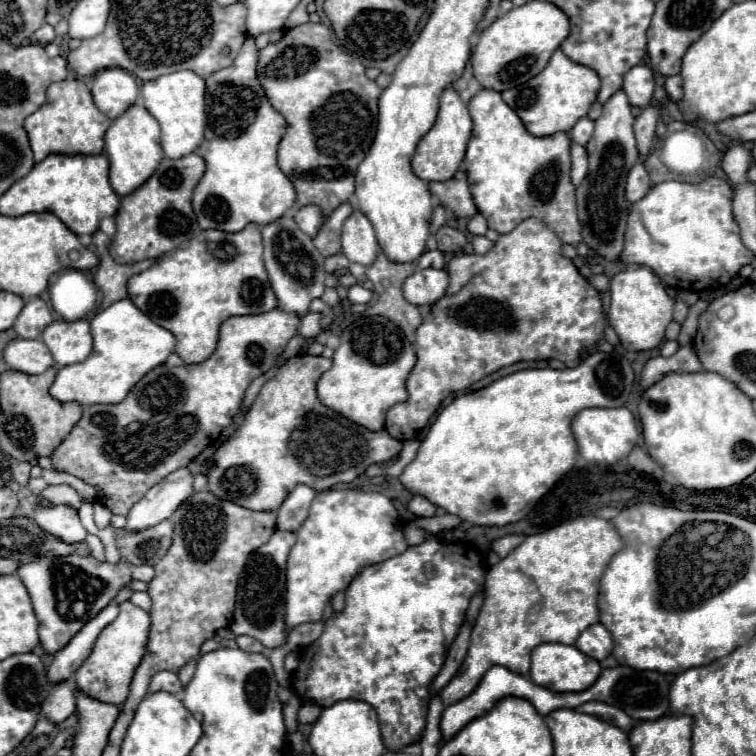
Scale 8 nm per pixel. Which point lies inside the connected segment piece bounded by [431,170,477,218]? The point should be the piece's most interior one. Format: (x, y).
(454, 193)

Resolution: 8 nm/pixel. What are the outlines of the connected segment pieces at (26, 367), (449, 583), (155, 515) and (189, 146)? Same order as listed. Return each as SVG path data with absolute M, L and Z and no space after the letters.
M25 338L11 340L3 350L3 360L9 364L9 368L25 374L41 374L47 368L55 366L51 352L47 350L47 346L43 346L41 340Z
M427 538L419 546L409 546L399 556L363 568L345 590L345 608L325 620L323 634L301 654L299 668L293 674L295 694L301 702L315 702L321 708L349 698L371 704L379 716L383 744L391 752L401 752L409 744L419 742L431 698L429 686L439 674L447 650L465 620L471 596L483 588L483 580L485 566L477 554L461 554L437 538Z
M179 468L173 474L169 474L161 484L153 486L143 500L139 500L127 514L127 522L123 530L135 532L135 530L147 530L155 526L157 522L169 518L177 506L191 496L191 484L193 476L187 468Z
M191 70L171 72L149 80L141 88L143 106L161 126L161 146L167 158L183 158L199 148L205 132L205 80Z

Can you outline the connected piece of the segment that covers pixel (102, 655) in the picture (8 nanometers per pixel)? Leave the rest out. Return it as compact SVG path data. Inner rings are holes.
M129 600L119 604L119 616L101 630L91 656L75 672L77 690L99 702L121 706L129 694L129 684L133 680L133 674L145 654L149 626L151 626L151 618L145 610L133 606Z

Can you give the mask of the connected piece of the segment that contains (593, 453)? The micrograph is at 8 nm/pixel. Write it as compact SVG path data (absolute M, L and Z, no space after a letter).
M587 408L573 420L573 434L579 446L579 454L593 464L615 464L629 456L639 440L637 424L627 408Z

